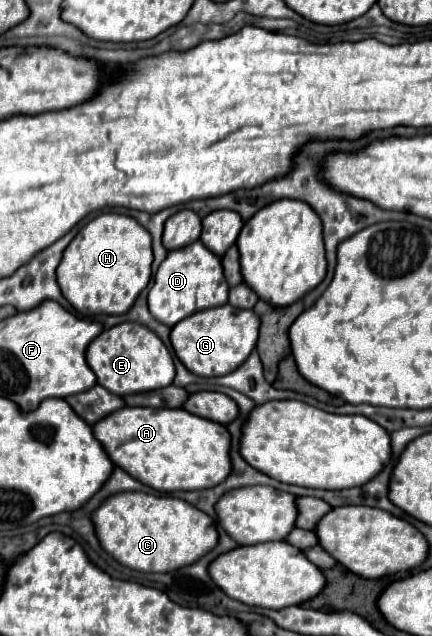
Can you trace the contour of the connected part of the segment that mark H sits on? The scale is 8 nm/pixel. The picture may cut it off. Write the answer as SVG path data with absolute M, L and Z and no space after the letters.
M103 213L89 221L69 243L57 267L63 297L83 315L121 315L131 309L151 279L151 237L133 217Z

